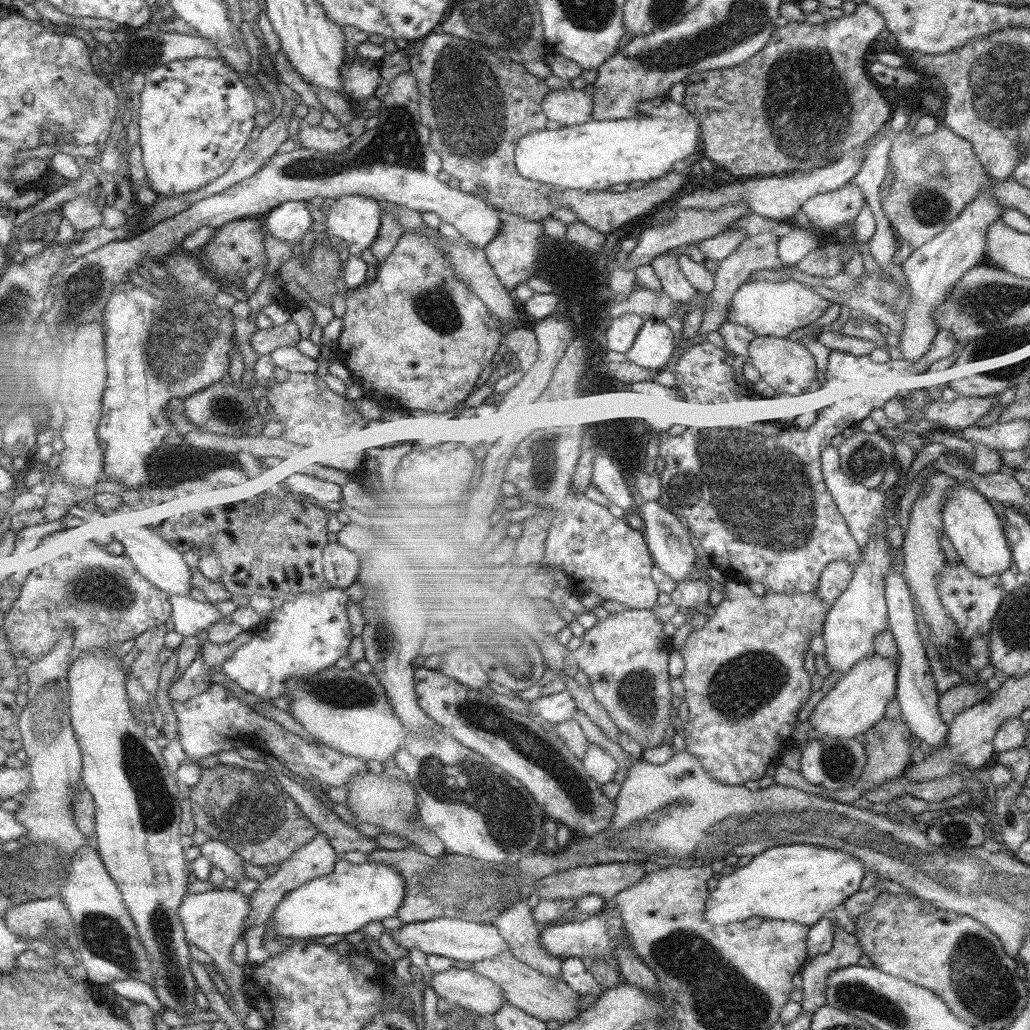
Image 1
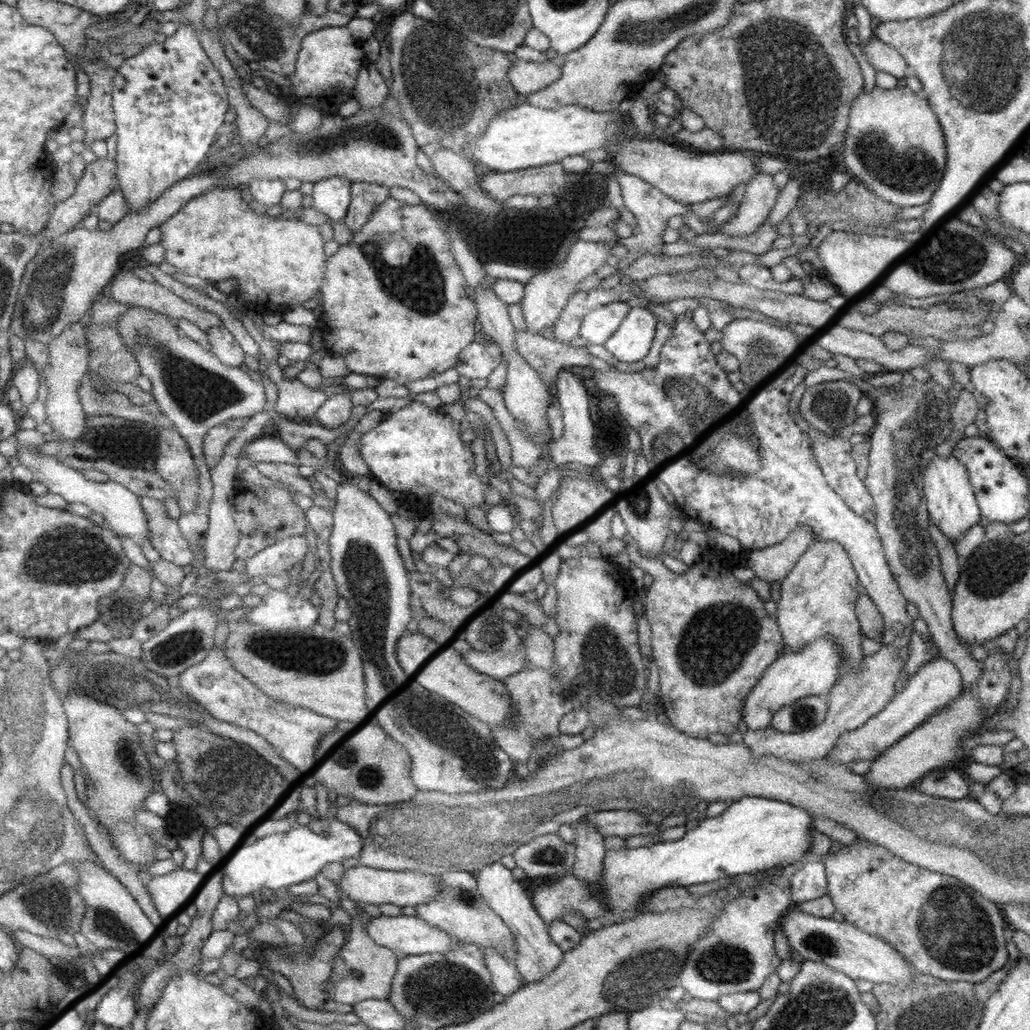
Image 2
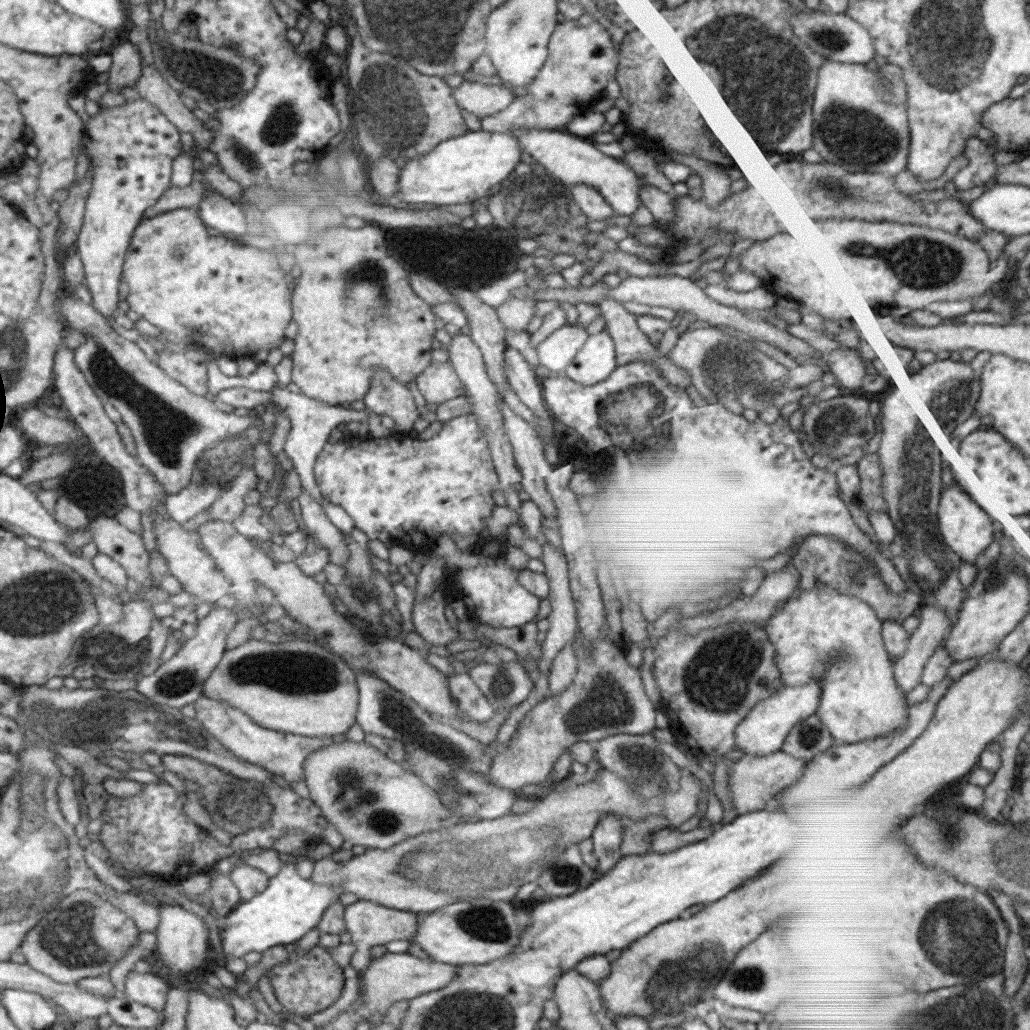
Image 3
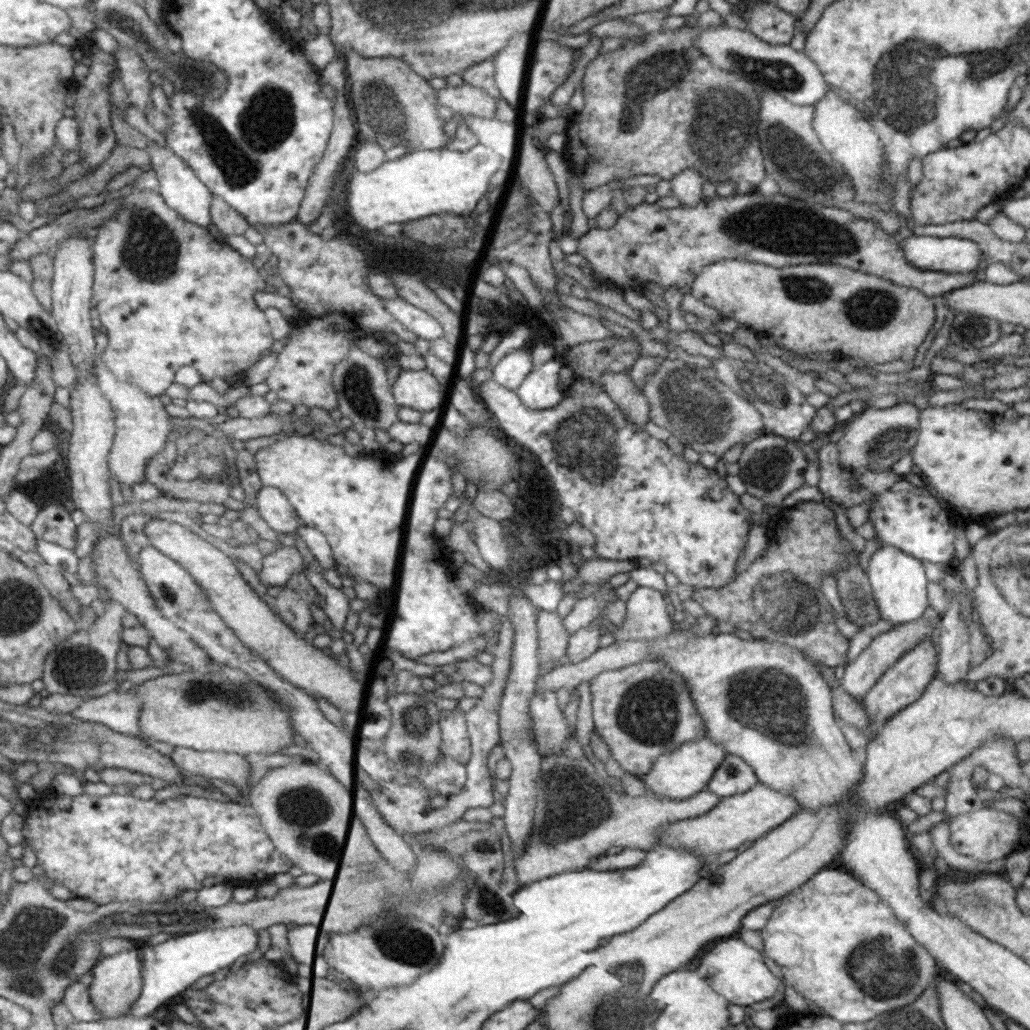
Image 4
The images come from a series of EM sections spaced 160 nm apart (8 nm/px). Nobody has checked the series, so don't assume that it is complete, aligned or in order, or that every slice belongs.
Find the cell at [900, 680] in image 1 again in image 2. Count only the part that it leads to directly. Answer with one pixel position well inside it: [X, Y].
[733, 459]

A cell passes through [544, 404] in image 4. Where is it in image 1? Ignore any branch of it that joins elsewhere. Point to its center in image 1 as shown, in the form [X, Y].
[651, 350]

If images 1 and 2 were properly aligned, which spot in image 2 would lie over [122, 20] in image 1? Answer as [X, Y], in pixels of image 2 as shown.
[97, 6]

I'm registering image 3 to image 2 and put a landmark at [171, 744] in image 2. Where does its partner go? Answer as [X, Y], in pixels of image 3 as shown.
[178, 776]

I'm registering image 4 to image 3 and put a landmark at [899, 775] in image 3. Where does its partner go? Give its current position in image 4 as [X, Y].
[832, 810]

